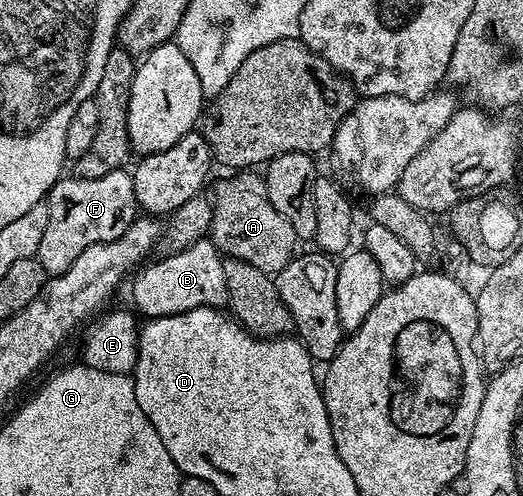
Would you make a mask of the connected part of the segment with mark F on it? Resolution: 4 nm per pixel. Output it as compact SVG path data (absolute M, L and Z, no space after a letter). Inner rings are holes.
M129 169L113 170L108 172L108 176L95 178L63 177L50 189L48 195L48 228L44 228L44 236L40 240L40 248L36 255L38 263L50 276L68 272L68 268L72 268L72 263L80 257L80 252L84 252L84 248L92 248L92 244L100 244L108 240L116 240L116 236L124 236L126 229L134 223L134 219L139 217L139 214L134 176Z

